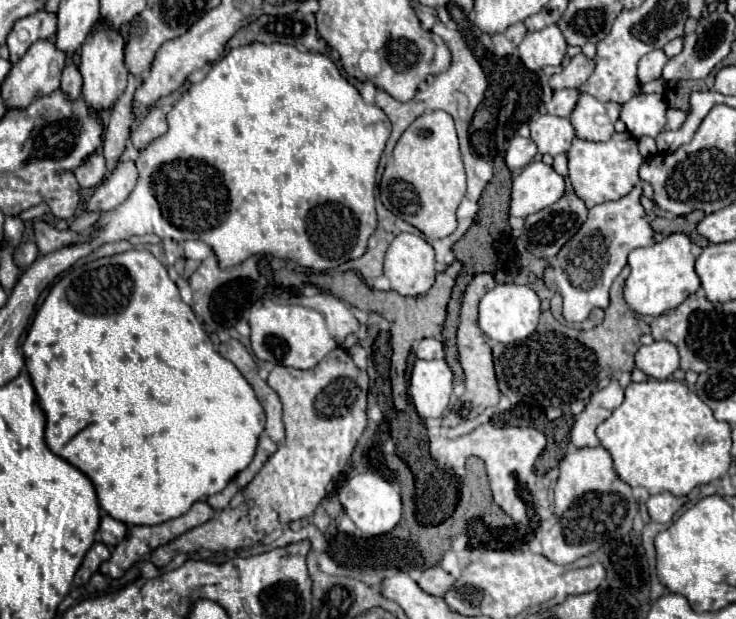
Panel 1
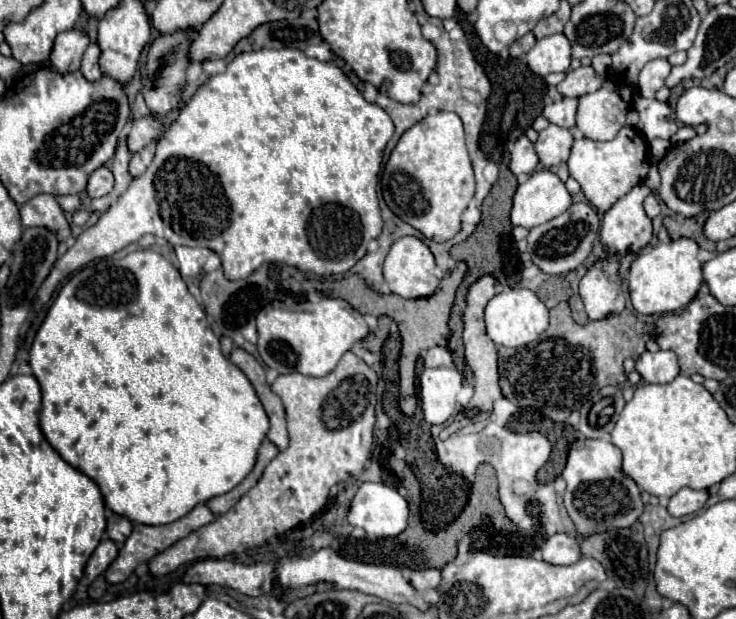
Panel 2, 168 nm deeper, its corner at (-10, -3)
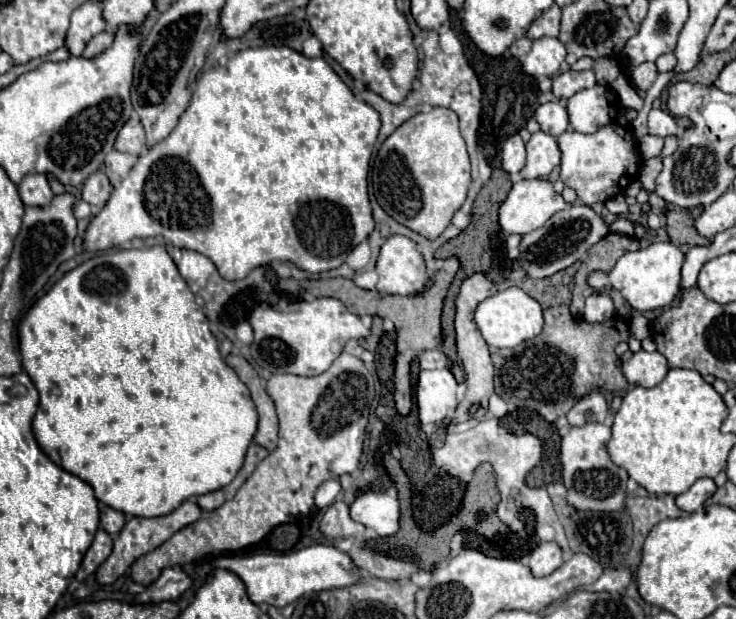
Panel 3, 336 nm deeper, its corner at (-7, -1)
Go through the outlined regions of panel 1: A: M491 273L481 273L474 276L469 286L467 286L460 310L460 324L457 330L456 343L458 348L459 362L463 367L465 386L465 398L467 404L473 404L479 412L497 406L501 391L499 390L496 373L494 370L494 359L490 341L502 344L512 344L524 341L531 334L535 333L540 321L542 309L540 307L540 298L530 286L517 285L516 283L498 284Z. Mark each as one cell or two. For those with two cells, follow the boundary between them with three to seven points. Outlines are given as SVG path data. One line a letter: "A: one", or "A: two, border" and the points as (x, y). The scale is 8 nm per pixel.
A: two, border (497, 284), (485, 292), (477, 306), (478, 327), (490, 340)

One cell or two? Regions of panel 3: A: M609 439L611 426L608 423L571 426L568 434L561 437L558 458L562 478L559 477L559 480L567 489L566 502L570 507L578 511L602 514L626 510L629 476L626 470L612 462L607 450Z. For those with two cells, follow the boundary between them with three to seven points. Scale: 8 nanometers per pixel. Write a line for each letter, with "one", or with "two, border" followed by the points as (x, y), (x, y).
A: one

